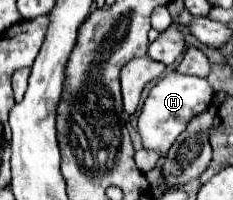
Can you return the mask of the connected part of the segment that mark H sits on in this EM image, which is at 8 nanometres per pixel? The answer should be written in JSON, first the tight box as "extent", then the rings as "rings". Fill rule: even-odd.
{"extent":[137,71,215,157],"rings":[[[177,71],[167,73],[149,91],[149,95],[141,107],[139,119],[137,119],[137,131],[141,135],[143,149],[157,151],[161,157],[167,157],[173,141],[185,131],[191,117],[205,111],[209,107],[209,103],[213,101],[213,97],[215,97],[215,91],[207,83],[207,79],[199,79],[193,75],[181,75]]]}

